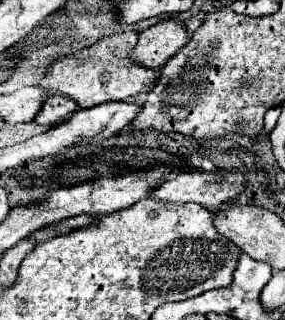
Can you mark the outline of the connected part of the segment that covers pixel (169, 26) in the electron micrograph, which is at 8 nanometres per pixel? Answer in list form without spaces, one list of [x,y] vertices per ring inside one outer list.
[[[166,18],[140,32],[138,46],[134,48],[134,54],[130,58],[144,64],[146,68],[160,68],[186,44],[188,44],[186,26],[176,18]]]

